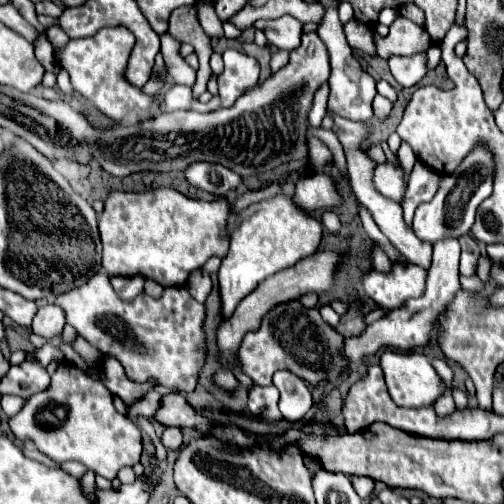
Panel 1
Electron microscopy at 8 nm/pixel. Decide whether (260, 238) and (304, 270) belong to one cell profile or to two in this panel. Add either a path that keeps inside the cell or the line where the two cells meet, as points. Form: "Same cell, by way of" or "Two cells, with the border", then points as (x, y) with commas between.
Two cells, with the border (232, 316), (236, 306), (264, 280), (267, 280), (270, 276), (275, 276), (286, 268), (291, 268), (300, 260), (313, 256), (319, 251)

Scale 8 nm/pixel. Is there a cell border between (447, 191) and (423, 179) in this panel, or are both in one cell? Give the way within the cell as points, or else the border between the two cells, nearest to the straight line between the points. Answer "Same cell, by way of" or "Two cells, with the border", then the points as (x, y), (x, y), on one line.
Two cells, with the border (411, 226), (417, 205), (428, 203), (436, 195), (439, 186), (440, 175)

